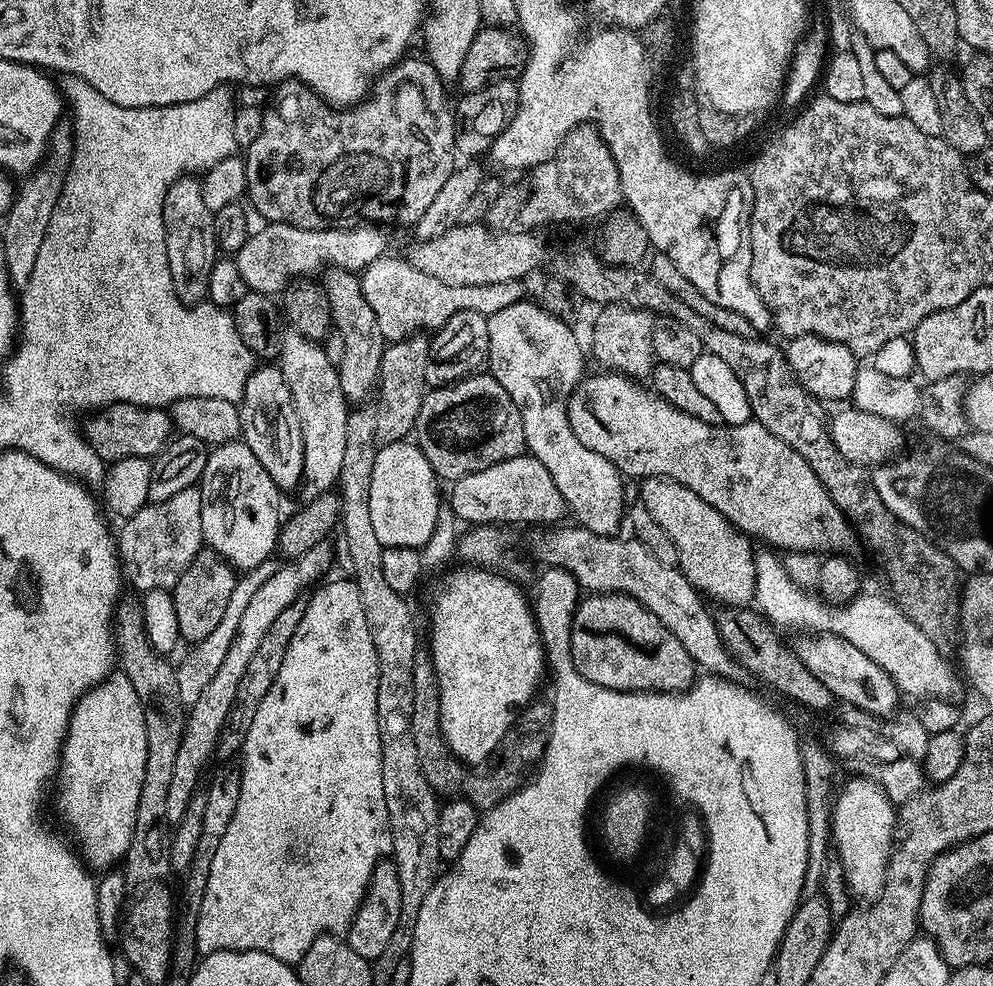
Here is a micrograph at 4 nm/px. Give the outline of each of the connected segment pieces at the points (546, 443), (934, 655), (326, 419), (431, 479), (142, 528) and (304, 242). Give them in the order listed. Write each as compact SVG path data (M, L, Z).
M523 298L488 317L487 371L518 406L525 449L550 470L568 512L576 515L575 523L599 536L616 536L626 516L622 474L602 454L582 446L570 430L568 395L585 375L585 349L580 349L572 324L546 314L539 303L528 300Z
M761 551L756 558L754 604L777 629L802 628L801 631L810 634L829 632L841 636L846 642L856 644L870 662L878 662L905 697L912 696L913 701L925 700L927 696L959 701L962 680L957 669L952 669L947 658L936 649L939 648L937 641L922 634L922 630L918 630L918 626L914 626L887 595L861 594L849 604L833 606L821 600L819 595L799 588L786 574L783 559L775 551L764 551L768 552Z
M295 334L285 335L280 342L278 367L286 378L286 386L290 386L298 422L302 426L304 447L302 488L303 491L309 492L309 497L315 498L322 492L335 489L340 479L350 404L342 394L338 368L330 364L323 347L317 341Z
M402 439L377 447L370 481L370 523L382 547L422 549L430 541L442 503L439 486L437 474L419 444Z
M199 487L187 488L174 494L174 498L166 498L166 502L145 504L138 514L127 517L123 521L124 529L118 532L118 555L122 561L123 571L132 579L132 584L140 594L150 591L171 590L176 587L178 578L194 562L196 555L205 547L202 534L202 494Z
M365 222L351 228L299 228L289 224L263 225L249 235L248 240L234 254L238 274L249 292L275 297L287 289L290 282L312 278L315 272L344 268L359 273L389 251L388 236L383 227Z

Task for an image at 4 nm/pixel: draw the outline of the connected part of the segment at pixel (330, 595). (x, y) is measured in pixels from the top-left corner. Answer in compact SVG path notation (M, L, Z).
M329 579L311 593L312 601L304 604L302 622L298 630L294 630L290 646L286 646L286 658L282 658L278 678L274 678L274 686L270 686L266 698L262 698L258 710L254 713L254 723L250 725L250 730L246 730L246 742L242 749L244 764L239 765L242 790L238 793L238 807L234 809L234 818L230 818L230 827L226 834L222 834L222 842L218 842L218 850L214 850L214 858L210 862L206 894L202 898L196 931L197 953L258 950L287 964L299 965L306 950L314 946L318 937L347 933L352 919L360 909L360 903L364 901L368 886L372 883L373 874L381 867L383 860L380 859L391 853L392 827L388 821L386 794L382 794L382 738L378 726L378 654L370 638L366 610L362 610L362 594L355 579L347 579Z

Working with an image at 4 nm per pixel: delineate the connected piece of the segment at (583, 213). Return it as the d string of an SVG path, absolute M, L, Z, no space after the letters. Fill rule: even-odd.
M578 124L571 128L561 140L558 150L546 162L531 169L532 184L528 188L528 197L520 211L519 227L524 230L540 230L547 224L580 224L583 220L596 220L608 216L621 203L620 175L618 166L600 134L599 128L592 124Z

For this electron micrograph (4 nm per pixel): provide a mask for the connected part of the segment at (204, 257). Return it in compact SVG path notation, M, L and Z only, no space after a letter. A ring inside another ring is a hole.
M199 179L177 180L167 194L164 203L164 258L170 262L172 290L178 294L181 305L202 304L208 300L210 276L218 259L216 218L202 198L202 183Z

